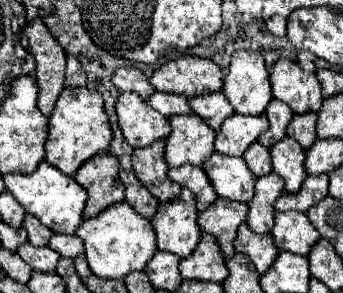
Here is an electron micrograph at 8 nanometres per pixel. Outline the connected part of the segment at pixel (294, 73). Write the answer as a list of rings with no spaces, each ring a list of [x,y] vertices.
[[[280,58],[270,72],[272,96],[292,108],[294,114],[318,112],[322,92],[314,72],[302,70],[294,60]]]

